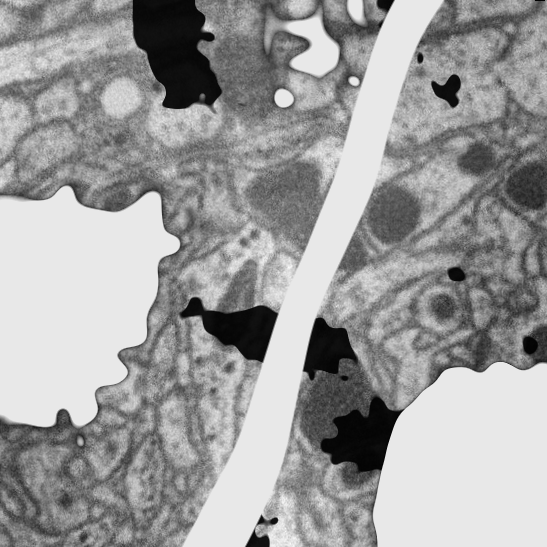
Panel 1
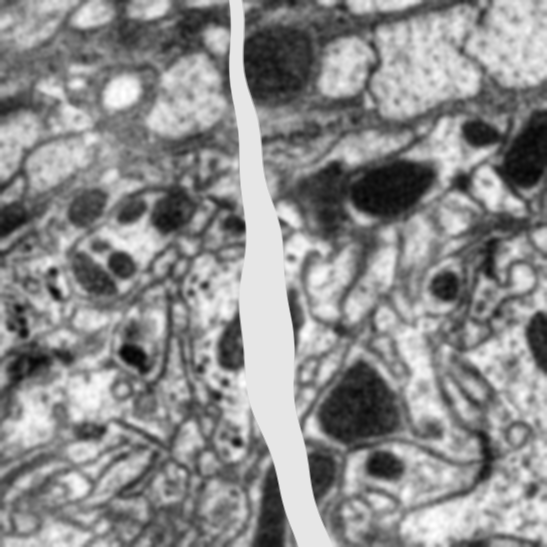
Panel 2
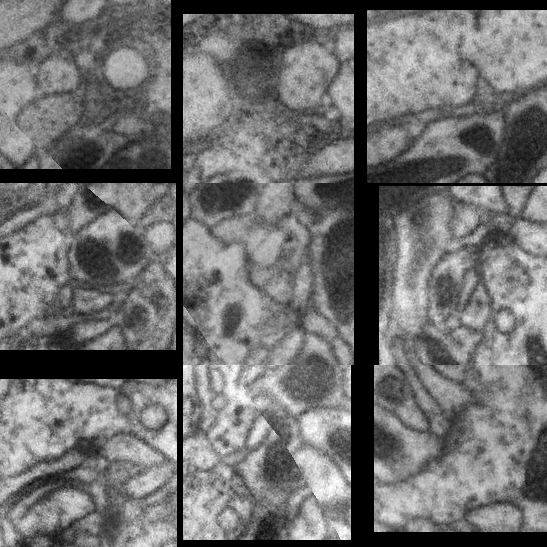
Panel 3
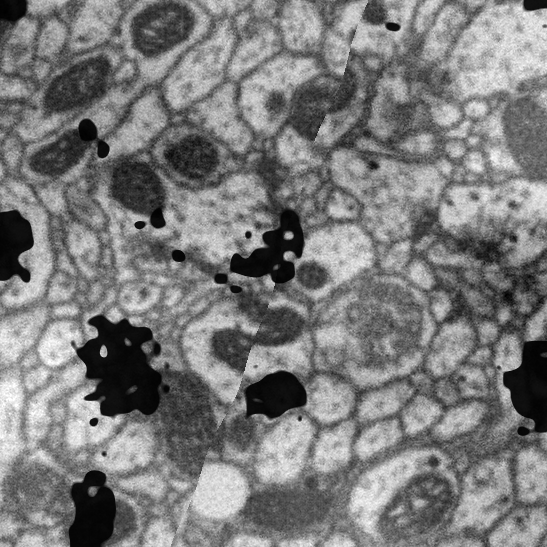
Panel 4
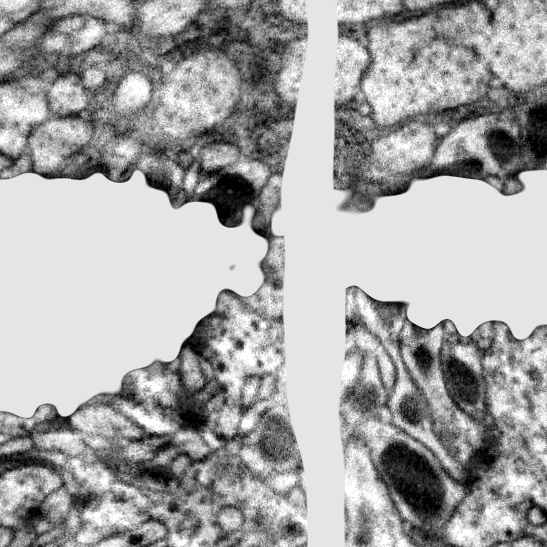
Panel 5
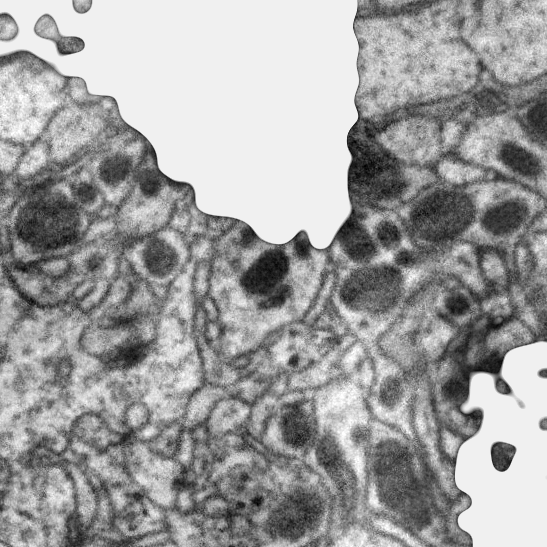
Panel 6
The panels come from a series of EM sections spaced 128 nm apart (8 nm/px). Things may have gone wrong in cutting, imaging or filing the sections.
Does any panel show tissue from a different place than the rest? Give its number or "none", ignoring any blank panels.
4

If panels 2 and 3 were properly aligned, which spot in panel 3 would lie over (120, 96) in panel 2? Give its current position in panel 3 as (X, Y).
(122, 76)

